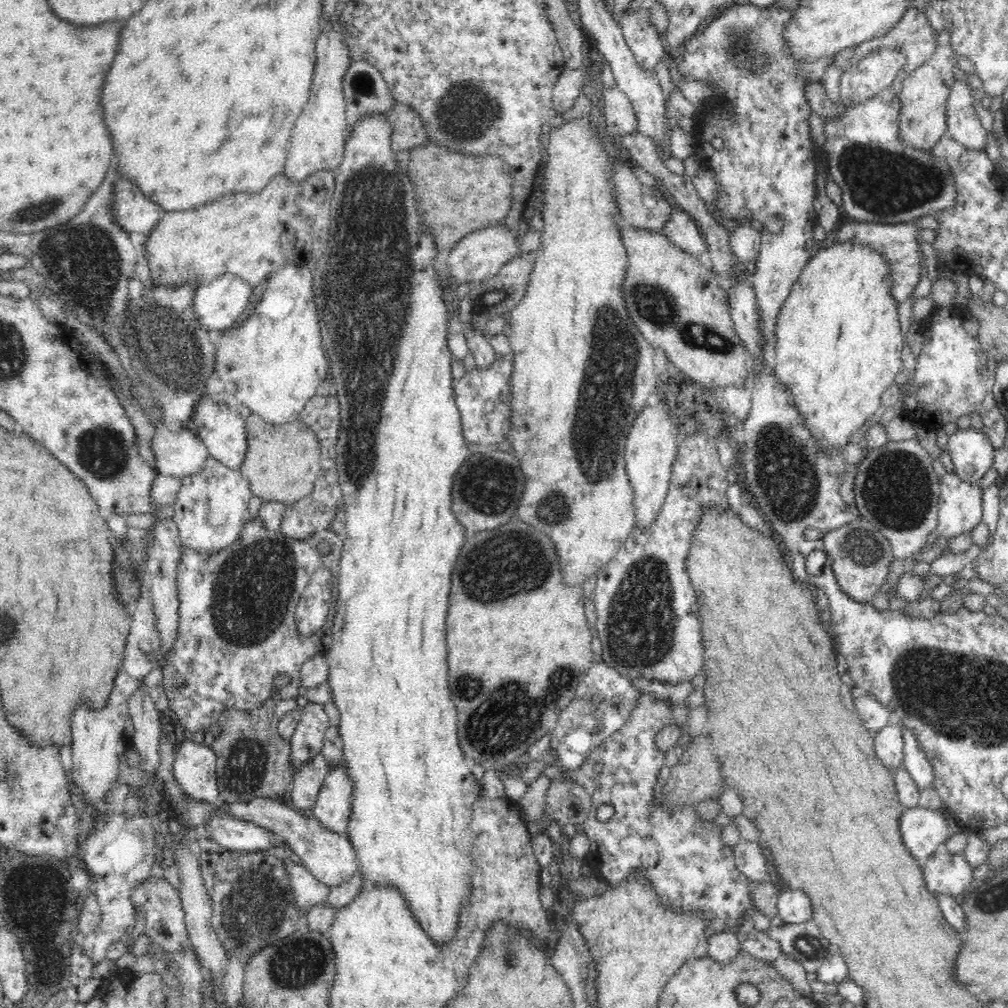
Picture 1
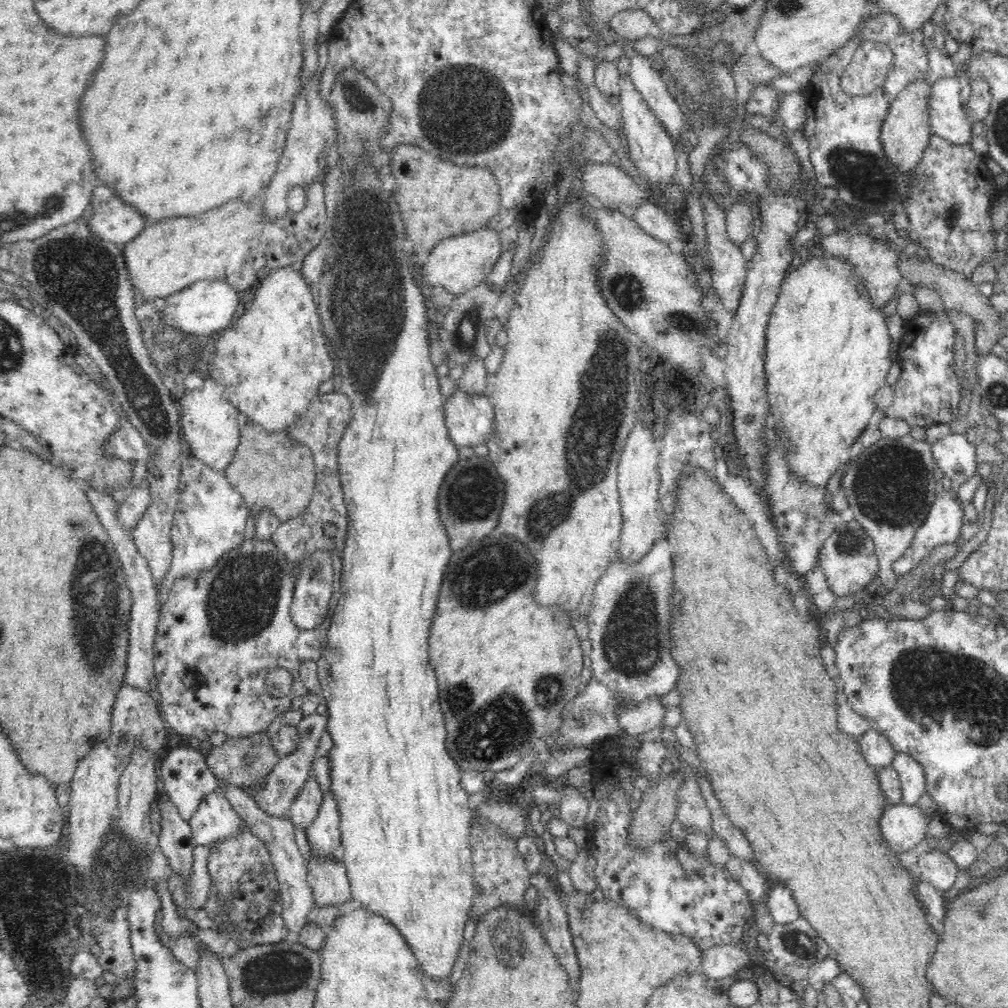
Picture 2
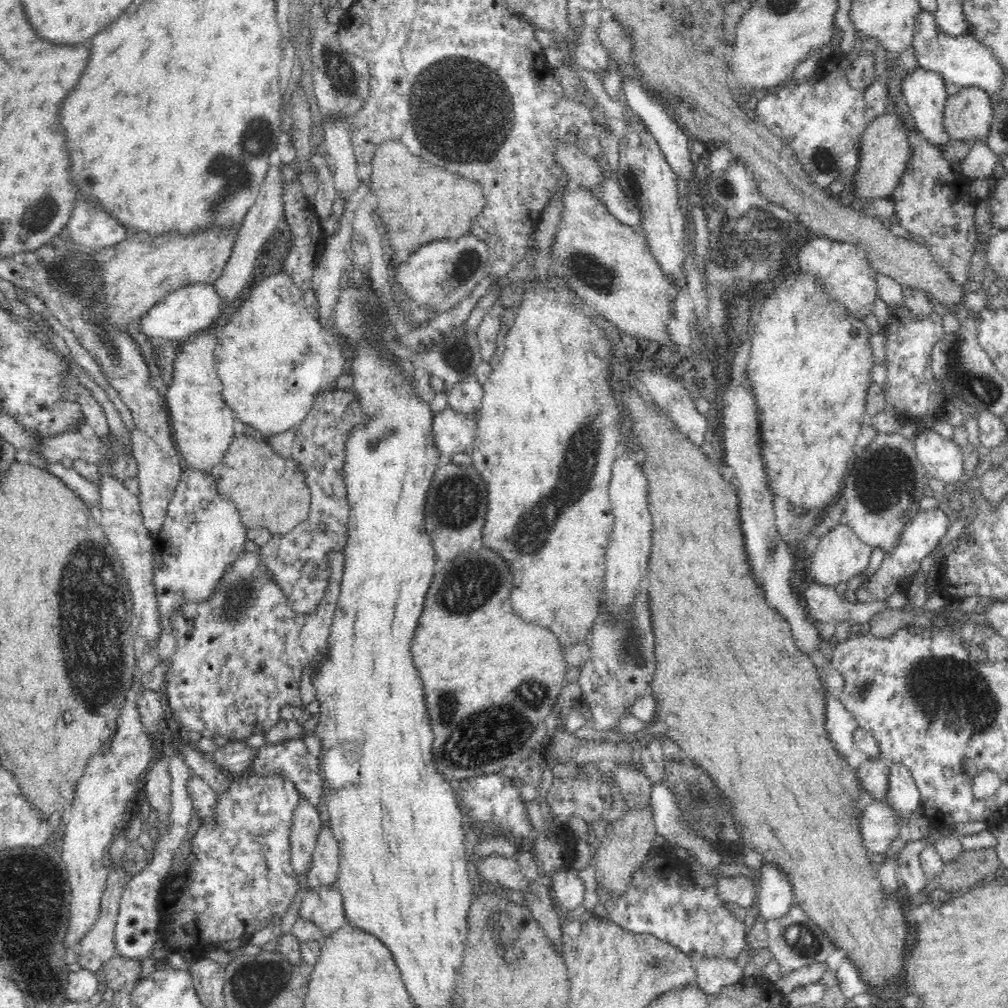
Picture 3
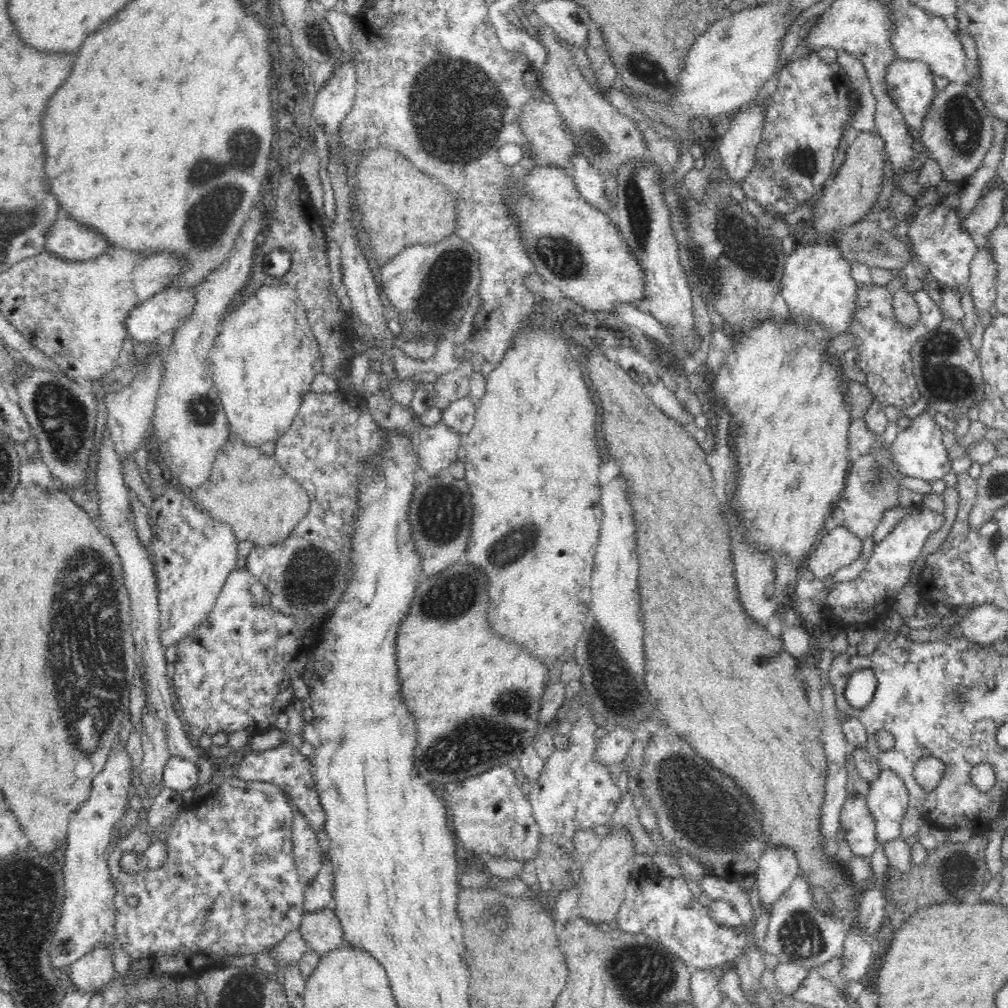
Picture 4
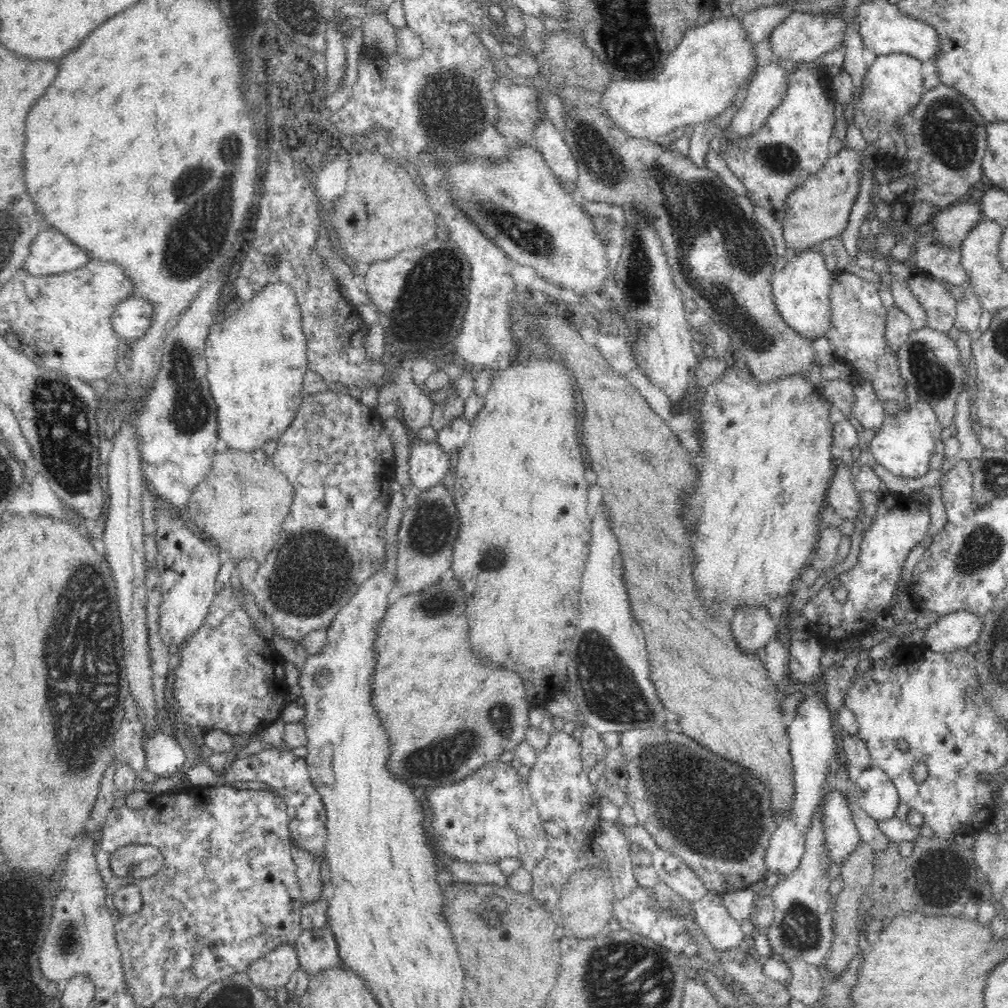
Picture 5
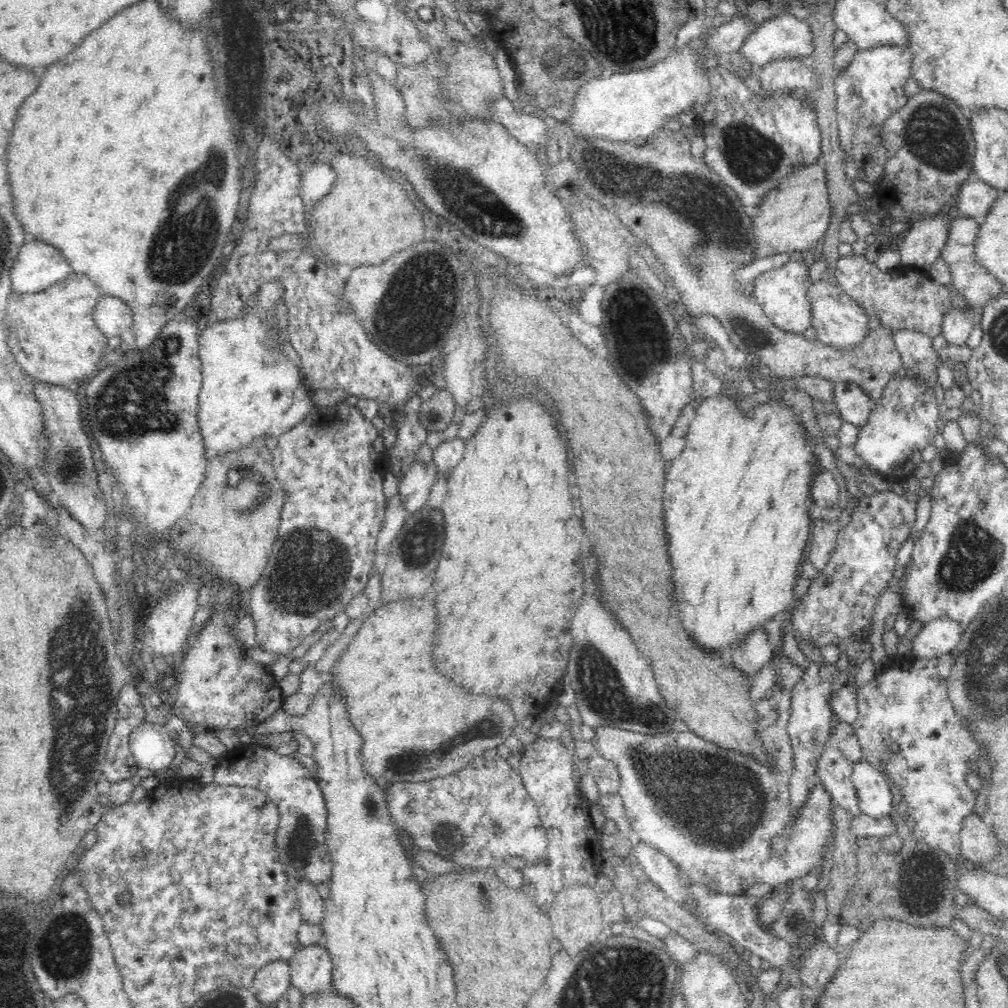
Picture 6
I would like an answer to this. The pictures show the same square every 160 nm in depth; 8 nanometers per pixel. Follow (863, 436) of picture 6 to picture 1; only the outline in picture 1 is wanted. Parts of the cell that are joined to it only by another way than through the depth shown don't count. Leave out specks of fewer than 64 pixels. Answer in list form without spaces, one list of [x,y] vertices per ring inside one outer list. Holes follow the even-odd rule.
[[[973,427],[957,429],[945,446],[954,463],[953,472],[960,480],[975,483],[992,466],[995,448],[985,433]]]

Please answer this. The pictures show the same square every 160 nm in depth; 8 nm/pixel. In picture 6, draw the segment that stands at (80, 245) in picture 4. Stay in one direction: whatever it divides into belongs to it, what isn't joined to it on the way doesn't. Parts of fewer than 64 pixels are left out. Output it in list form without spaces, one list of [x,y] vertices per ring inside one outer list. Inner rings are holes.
[[[26,242],[10,270],[11,290],[32,294],[46,290],[73,273],[64,255],[44,242]]]

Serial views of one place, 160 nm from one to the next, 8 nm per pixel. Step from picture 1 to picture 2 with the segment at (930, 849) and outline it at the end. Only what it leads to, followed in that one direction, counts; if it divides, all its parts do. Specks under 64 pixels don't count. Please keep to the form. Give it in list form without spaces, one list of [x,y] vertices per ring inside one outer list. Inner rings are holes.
[[[900,802],[886,806],[880,815],[879,827],[886,845],[899,854],[926,841],[928,822],[927,812]]]

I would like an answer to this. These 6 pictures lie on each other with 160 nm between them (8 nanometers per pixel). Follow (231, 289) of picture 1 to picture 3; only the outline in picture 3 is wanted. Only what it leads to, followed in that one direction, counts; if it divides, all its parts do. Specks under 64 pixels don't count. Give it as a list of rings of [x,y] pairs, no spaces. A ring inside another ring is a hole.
[[[189,284],[167,294],[160,299],[137,323],[141,333],[153,338],[164,338],[168,341],[186,340],[194,336],[198,331],[209,328],[212,323],[222,316],[229,314],[224,312],[221,297],[211,284]]]

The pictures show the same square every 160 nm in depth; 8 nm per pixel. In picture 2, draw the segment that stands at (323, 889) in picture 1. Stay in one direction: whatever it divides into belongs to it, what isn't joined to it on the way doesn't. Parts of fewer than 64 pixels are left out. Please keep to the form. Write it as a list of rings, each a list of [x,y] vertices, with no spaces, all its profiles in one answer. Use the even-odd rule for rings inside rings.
[[[218,780],[217,785],[219,786],[218,792],[227,797],[232,808],[250,827],[250,831],[258,836],[264,842],[266,849],[270,851],[270,859],[274,863],[283,898],[282,916],[285,927],[290,932],[288,934],[290,938],[297,938],[300,930],[307,924],[308,913],[315,907],[315,904],[307,881],[308,867],[304,864],[304,858],[294,839],[294,836],[296,836],[294,834],[295,825],[288,816],[276,818],[260,810],[248,791],[236,785],[222,783],[220,780]]]

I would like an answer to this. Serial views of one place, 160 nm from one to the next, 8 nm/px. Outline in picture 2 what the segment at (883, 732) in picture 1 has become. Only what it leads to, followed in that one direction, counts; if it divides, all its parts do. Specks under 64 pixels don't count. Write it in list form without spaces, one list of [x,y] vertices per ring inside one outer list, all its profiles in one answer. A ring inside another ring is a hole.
[[[870,728],[858,738],[858,741],[859,749],[870,766],[878,769],[892,764],[897,751],[892,748],[887,736]]]

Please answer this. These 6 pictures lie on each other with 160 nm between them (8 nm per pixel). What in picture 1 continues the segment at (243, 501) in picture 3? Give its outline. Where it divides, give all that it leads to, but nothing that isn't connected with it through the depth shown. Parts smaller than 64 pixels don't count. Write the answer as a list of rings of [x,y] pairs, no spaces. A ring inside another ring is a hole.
[[[251,413],[245,421],[248,446],[239,471],[250,483],[251,493],[263,502],[282,502],[287,507],[308,496],[321,471],[318,437],[301,419],[270,424]]]

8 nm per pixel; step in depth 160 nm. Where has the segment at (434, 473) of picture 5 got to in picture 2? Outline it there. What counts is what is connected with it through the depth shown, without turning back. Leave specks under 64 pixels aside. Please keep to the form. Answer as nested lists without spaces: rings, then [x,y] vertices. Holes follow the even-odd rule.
[[[456,387],[443,407],[450,438],[457,447],[478,446],[494,433],[495,416],[489,391],[468,394]]]

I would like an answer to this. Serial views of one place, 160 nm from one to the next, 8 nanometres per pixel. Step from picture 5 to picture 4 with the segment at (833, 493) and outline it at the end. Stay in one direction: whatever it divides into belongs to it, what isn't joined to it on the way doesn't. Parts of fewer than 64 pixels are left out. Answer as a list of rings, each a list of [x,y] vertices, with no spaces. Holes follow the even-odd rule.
[[[882,442],[879,452],[872,453],[870,451],[855,462],[851,462],[846,475],[845,487],[836,502],[836,507],[843,512],[842,525],[863,540],[867,536],[872,536],[878,522],[882,520],[884,512],[899,505],[898,490],[901,487],[896,476],[905,476],[905,474],[902,474],[894,466],[889,445],[884,442]]]

